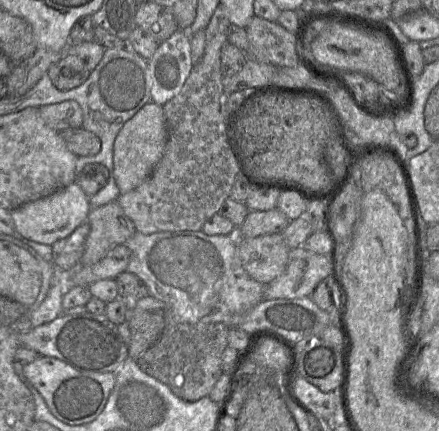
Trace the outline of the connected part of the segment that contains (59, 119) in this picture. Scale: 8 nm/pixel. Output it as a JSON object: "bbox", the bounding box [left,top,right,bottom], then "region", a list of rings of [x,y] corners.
{"bbox":[39,100,83,130],"region":[[[73,100],[39,107],[45,122],[54,130],[80,128],[83,124],[83,111]]]}

